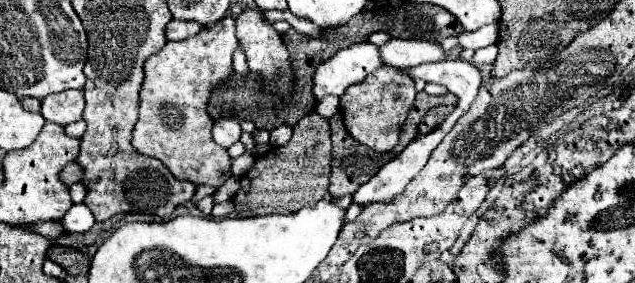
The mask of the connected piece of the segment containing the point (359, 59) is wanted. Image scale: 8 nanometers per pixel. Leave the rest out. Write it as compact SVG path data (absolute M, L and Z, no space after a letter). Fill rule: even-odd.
M354 44L352 48L342 48L338 50L338 56L332 56L330 60L322 62L316 68L314 74L314 96L316 100L334 94L342 96L342 92L358 84L360 80L366 78L366 74L374 72L376 68L382 66L378 46L374 44Z

